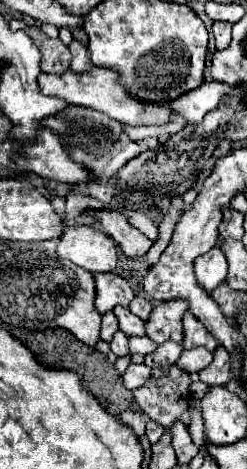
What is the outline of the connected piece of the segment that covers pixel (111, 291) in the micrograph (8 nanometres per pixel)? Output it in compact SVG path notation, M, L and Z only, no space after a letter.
M113 272L95 274L95 286L97 286L95 308L99 310L99 314L113 310L117 304L129 306L129 302L135 296L129 282L123 276L113 274Z

